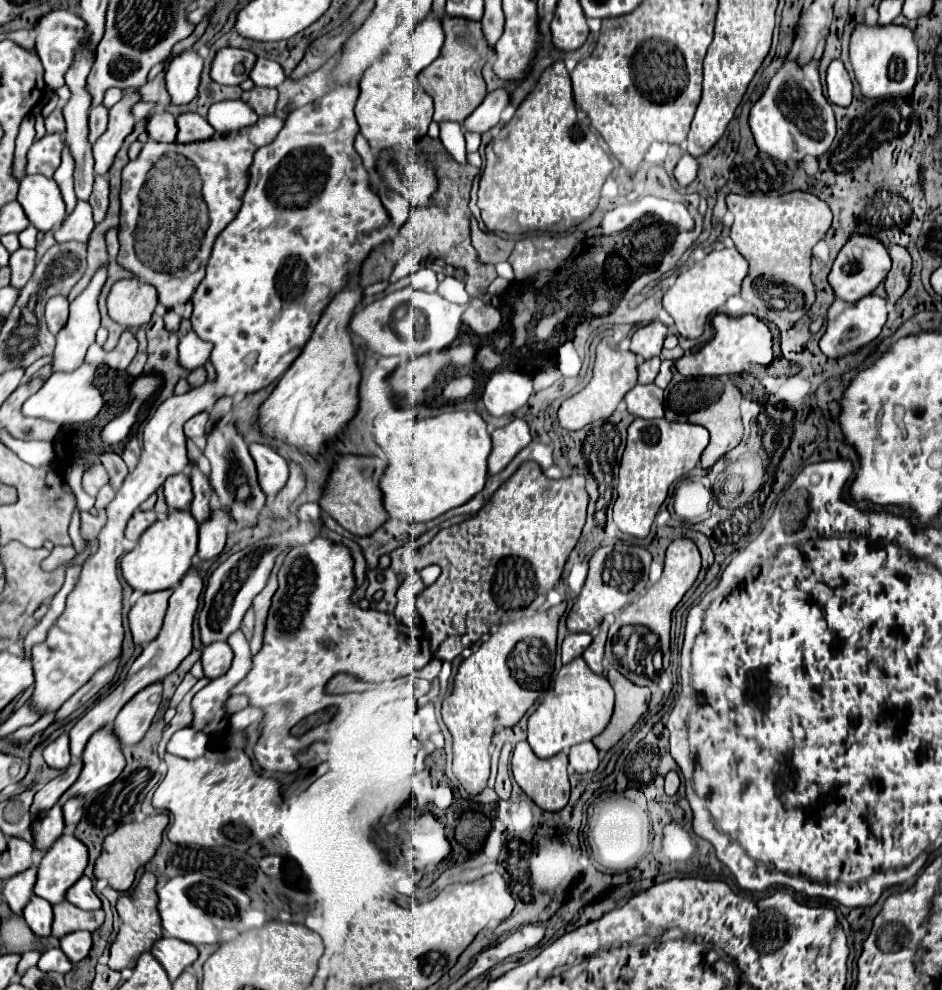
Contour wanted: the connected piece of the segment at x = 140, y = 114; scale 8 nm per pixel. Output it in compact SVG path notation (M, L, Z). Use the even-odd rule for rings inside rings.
M138 102L138 104L132 108L132 112L134 112L136 120L144 120L148 114L154 112L154 108L156 108L154 102Z

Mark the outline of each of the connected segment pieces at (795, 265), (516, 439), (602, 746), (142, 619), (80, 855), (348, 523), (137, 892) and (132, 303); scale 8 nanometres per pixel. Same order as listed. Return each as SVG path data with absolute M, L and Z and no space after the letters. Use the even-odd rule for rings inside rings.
M788 192L784 196L766 196L766 194L752 194L752 196L740 196L740 194L730 194L726 198L728 210L734 214L734 224L730 238L736 244L736 250L748 260L750 272L748 280L750 284L744 284L742 298L748 302L754 302L756 308L758 304L768 306L778 310L778 316L790 322L798 322L814 304L814 284L810 280L810 252L818 240L824 238L824 234L830 230L832 224L832 212L826 202L820 198L808 194L808 192Z
M514 418L504 428L498 428L492 432L494 450L488 458L488 474L498 474L508 466L508 462L532 442L528 424L520 418Z
M610 670L608 680L616 692L616 708L612 722L608 724L608 730L604 730L604 734L598 734L592 740L600 752L608 752L628 730L634 728L640 716L648 710L648 700L650 700L648 688L632 684L618 670Z
M172 590L142 594L138 602L132 606L128 620L130 620L130 630L136 644L146 644L158 636L164 622L164 614L168 610L170 594Z
M62 834L38 866L34 894L50 904L62 902L66 890L76 882L76 878L82 876L86 864L88 848L72 834Z
M340 456L336 468L328 480L326 494L320 500L320 508L328 512L340 526L356 536L368 536L376 528L380 528L388 520L388 512L384 510L380 478L386 472L386 462L374 456Z
M144 872L144 876L140 878L140 882L136 884L132 894L124 894L118 898L116 902L116 910L120 916L120 932L116 936L116 940L110 946L110 962L108 966L112 970L124 970L124 968L134 968L140 954L148 952L152 948L152 944L162 936L162 922L160 922L160 914L158 914L158 894L156 894L156 876L152 872Z
M136 278L118 280L108 296L108 314L124 328L146 326L158 304L156 288Z

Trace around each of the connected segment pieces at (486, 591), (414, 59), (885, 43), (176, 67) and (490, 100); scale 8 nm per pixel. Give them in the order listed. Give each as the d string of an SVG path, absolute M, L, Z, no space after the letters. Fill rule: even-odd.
M524 462L476 516L440 530L416 552L416 566L438 564L442 568L438 580L416 600L434 658L454 660L502 618L532 616L560 580L564 562L586 522L586 478L577 471L585 466L550 466L543 474L540 467Z
M428 14L426 20L416 26L404 48L390 48L388 54L384 54L364 72L360 80L360 96L356 102L356 120L372 150L378 152L386 148L402 148L404 144L414 146L422 136L426 136L432 122L432 98L418 84L416 76L436 60L442 42L442 24L432 14Z
M858 24L850 40L850 62L860 90L868 98L904 96L912 90L918 70L918 46L914 34L904 26Z
M186 50L170 62L166 70L166 88L172 96L172 104L188 104L196 98L202 62L202 56L194 50Z
M496 90L490 92L484 102L462 122L462 130L464 132L478 132L484 134L490 128L494 128L500 120L500 112L508 106L510 96L506 90Z

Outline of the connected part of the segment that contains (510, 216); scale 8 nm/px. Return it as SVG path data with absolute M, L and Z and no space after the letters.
M560 60L542 72L536 88L518 106L514 118L486 146L486 168L480 180L478 208L488 230L500 230L508 234L524 234L534 230L552 234L566 232L578 226L596 210L600 188L612 170L614 164L600 146L596 132L592 132L588 124L580 124L578 120L570 74Z

